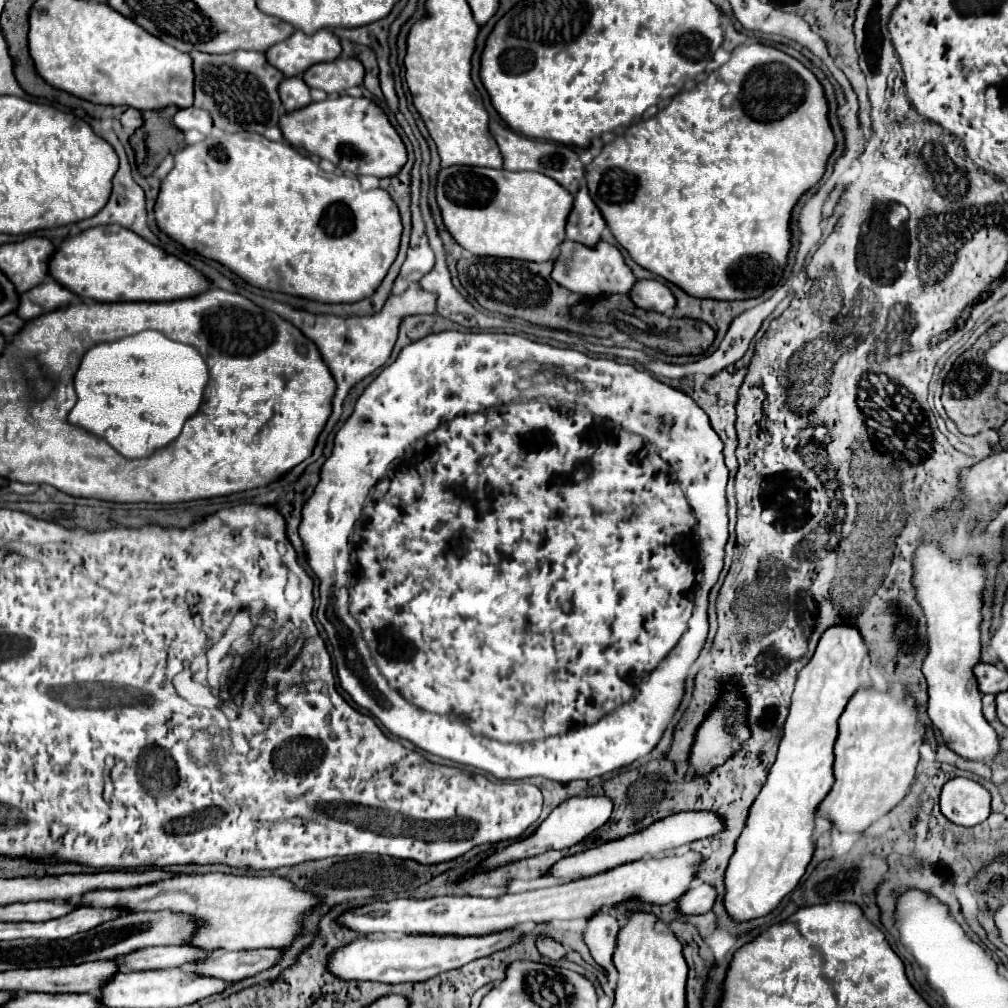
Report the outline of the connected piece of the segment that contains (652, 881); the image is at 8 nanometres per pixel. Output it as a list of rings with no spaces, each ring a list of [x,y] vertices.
[[[684,852],[680,856],[666,856],[666,858],[648,858],[648,860],[634,860],[620,864],[612,870],[600,872],[596,876],[586,876],[580,880],[572,880],[560,886],[542,888],[534,892],[522,892],[522,894],[504,894],[498,898],[478,898],[478,896],[436,896],[428,900],[390,900],[390,902],[374,902],[366,904],[362,908],[348,910],[340,916],[340,924],[346,928],[352,928],[362,934],[372,932],[402,932],[402,934],[458,934],[458,936],[482,936],[490,932],[500,932],[506,928],[516,928],[526,922],[542,924],[552,920],[574,920],[574,918],[592,918],[604,908],[616,908],[622,902],[638,900],[644,904],[668,904],[680,898],[694,880],[694,870],[700,864],[700,856],[696,852]]]

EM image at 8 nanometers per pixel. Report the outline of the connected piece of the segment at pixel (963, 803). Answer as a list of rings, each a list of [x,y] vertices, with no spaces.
[[[952,778],[942,788],[940,810],[958,826],[976,826],[990,816],[990,794],[970,778]]]

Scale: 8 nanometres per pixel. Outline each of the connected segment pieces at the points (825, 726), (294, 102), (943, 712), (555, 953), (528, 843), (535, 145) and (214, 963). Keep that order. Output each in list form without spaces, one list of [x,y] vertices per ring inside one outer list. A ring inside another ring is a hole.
[[[840,624],[840,626],[828,628],[828,632],[824,632],[812,660],[798,674],[796,690],[792,694],[790,714],[784,722],[784,734],[780,740],[780,750],[778,750],[776,762],[772,764],[772,768],[768,772],[768,780],[762,786],[758,798],[754,800],[754,804],[748,812],[746,826],[744,826],[740,838],[736,840],[736,850],[726,866],[724,908],[734,922],[742,924],[742,922],[750,922],[750,920],[770,914],[774,908],[780,906],[784,896],[788,896],[798,886],[800,878],[804,876],[806,866],[810,864],[810,858],[814,852],[812,840],[810,840],[812,830],[814,830],[814,810],[824,800],[824,796],[830,792],[830,788],[834,784],[832,748],[834,748],[834,742],[838,736],[838,718],[844,712],[848,700],[854,696],[856,690],[872,686],[868,668],[870,668],[870,658],[868,658],[868,648],[864,646],[862,636],[858,636],[854,626]]]
[[[284,78],[280,84],[280,100],[286,112],[296,112],[312,102],[310,88],[304,84],[302,78]]]
[[[924,542],[916,550],[916,558],[914,558],[916,572],[914,572],[912,582],[916,584],[916,596],[928,620],[928,646],[930,648],[928,648],[928,656],[922,666],[922,672],[928,680],[928,696],[930,696],[928,716],[934,728],[940,732],[946,746],[954,754],[958,754],[964,760],[990,764],[990,760],[994,760],[1000,752],[1000,740],[998,740],[998,732],[982,716],[982,702],[980,702],[982,694],[978,692],[978,684],[972,674],[972,668],[976,666],[976,662],[980,662],[980,618],[982,618],[980,616],[980,610],[982,610],[980,592],[984,588],[984,570],[980,564],[982,564],[982,558],[978,556],[968,556],[960,562],[950,562],[936,544]]]
[[[538,938],[536,944],[538,944],[540,954],[546,956],[546,958],[550,958],[550,960],[562,960],[566,956],[564,946],[558,944],[558,942],[554,942],[554,940],[550,940],[550,938]]]
[[[572,796],[548,814],[548,818],[536,828],[534,834],[530,834],[528,838],[520,838],[520,840],[512,842],[504,850],[498,850],[494,856],[490,856],[486,860],[486,864],[488,864],[488,868],[496,868],[496,864],[506,864],[508,860],[530,858],[530,856],[544,854],[548,850],[564,850],[564,848],[576,846],[584,838],[588,838],[594,830],[598,830],[600,826],[604,826],[608,822],[612,808],[614,808],[614,804],[608,796]]]
[[[490,122],[490,132],[496,138],[500,152],[504,156],[504,168],[506,170],[534,170],[540,172],[544,176],[554,178],[560,186],[564,186],[570,194],[576,194],[580,188],[580,182],[584,180],[584,164],[580,162],[578,154],[564,146],[564,144],[556,144],[556,142],[546,142],[546,140],[534,140],[534,138],[526,138],[522,134],[516,134],[514,130],[506,128],[500,122]]]
[[[256,948],[244,952],[220,952],[202,962],[196,962],[196,972],[204,976],[216,976],[224,980],[242,980],[256,976],[272,966],[276,966],[282,958],[282,950],[278,948]]]

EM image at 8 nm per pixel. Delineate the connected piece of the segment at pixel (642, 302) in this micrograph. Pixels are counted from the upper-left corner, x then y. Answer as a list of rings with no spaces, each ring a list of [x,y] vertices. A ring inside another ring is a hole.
[[[638,280],[630,292],[630,298],[636,306],[662,314],[670,314],[676,308],[674,294],[658,280]]]

